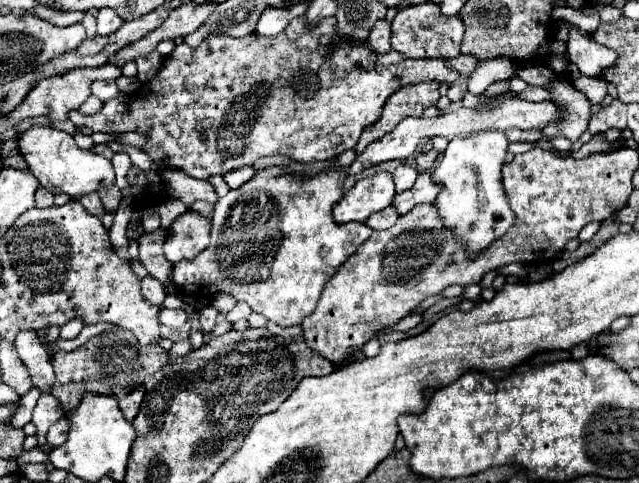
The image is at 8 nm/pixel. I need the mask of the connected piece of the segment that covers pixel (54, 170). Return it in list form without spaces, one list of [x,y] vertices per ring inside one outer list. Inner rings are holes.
[[[50,124],[30,126],[28,130],[18,132],[16,142],[30,172],[36,176],[40,186],[50,190],[52,194],[68,194],[70,198],[78,198],[82,194],[98,192],[100,184],[104,184],[106,188],[114,184],[114,168],[110,160],[94,154],[92,150],[78,148],[68,132],[62,132]]]

